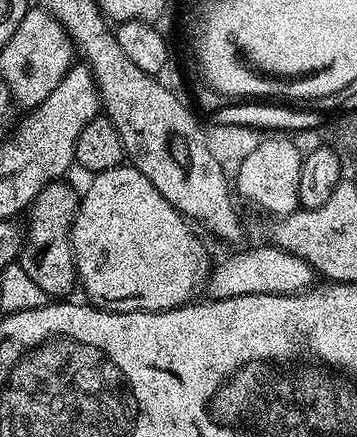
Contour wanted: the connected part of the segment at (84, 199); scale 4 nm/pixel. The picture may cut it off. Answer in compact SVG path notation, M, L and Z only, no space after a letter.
M120 165L113 169L96 171L90 179L91 184L88 185L87 192L85 190L82 192L79 208L71 226L71 247L75 250L75 278L81 291L83 287L84 293L87 294L86 302L101 311L168 311L174 307L186 307L198 296L195 294L201 291L209 278L207 251L203 248L202 241L191 232L192 224L153 187L153 182L149 181L144 173L132 165Z

